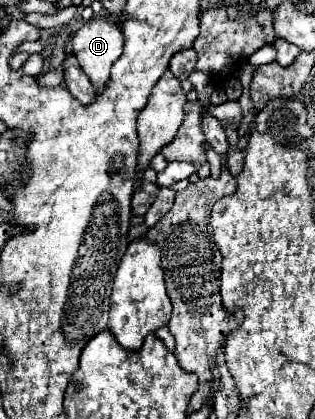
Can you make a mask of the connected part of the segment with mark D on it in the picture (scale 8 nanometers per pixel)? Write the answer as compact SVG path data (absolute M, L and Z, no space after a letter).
M105 18L91 20L73 34L75 56L97 90L109 82L111 66L123 54L123 42L121 30Z

